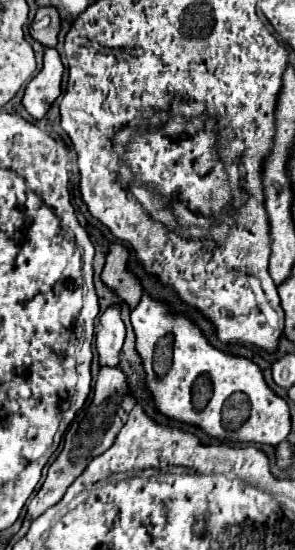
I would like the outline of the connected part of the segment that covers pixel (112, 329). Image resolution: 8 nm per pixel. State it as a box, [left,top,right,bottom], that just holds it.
[96,308,124,368]

